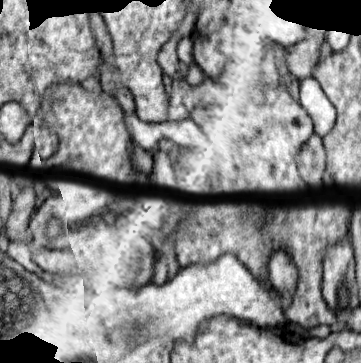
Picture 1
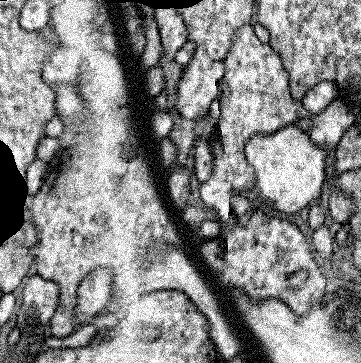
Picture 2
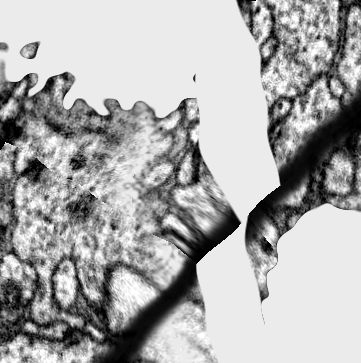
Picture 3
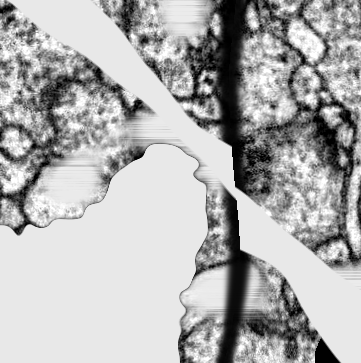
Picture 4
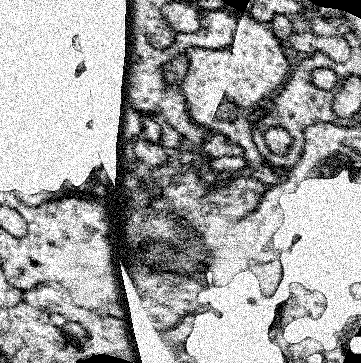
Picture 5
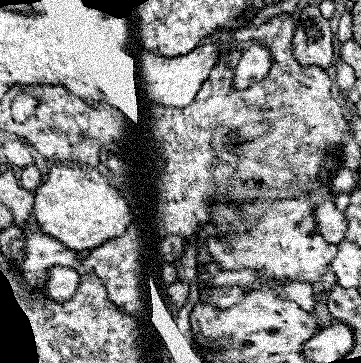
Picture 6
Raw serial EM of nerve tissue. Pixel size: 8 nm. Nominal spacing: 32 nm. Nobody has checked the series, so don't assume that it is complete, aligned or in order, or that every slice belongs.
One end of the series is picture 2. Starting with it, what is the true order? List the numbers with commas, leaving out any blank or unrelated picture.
2, 3, 6, 4, 1, 5

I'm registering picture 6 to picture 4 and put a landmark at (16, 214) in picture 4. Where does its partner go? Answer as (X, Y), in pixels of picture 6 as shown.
(25, 206)

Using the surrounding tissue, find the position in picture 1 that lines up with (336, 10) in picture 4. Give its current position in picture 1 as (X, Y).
(347, 73)

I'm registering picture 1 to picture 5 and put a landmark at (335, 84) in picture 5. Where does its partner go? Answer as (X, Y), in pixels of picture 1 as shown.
(54, 243)

